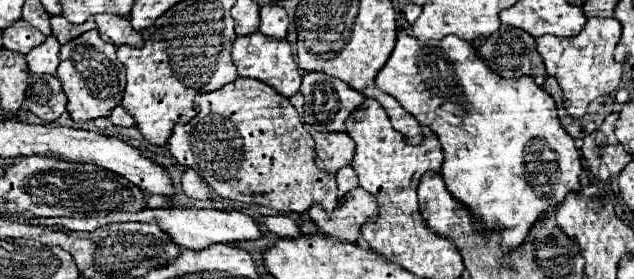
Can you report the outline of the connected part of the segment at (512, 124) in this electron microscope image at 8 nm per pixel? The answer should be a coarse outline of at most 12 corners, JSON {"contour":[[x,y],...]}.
{"contour":[[399,31],[377,87],[503,253],[581,189],[551,95]]}

